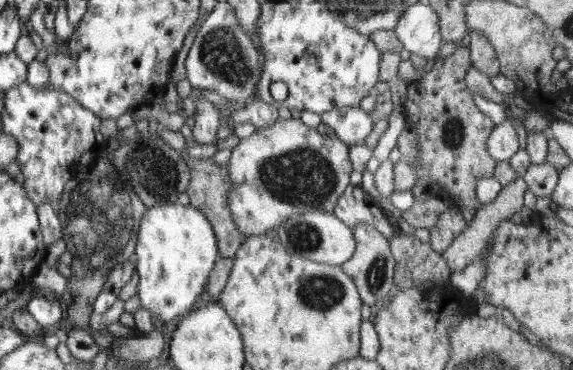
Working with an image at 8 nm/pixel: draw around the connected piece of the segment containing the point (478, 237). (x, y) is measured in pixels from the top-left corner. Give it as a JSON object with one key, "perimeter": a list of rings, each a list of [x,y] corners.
{"perimeter":[[[519,174],[510,184],[504,185],[501,188],[499,195],[490,202],[490,204],[483,205],[481,208],[477,209],[471,224],[441,253],[451,273],[462,272],[462,270],[466,269],[466,267],[474,261],[474,258],[483,252],[484,248],[487,248],[487,244],[489,244],[489,240],[493,238],[493,233],[498,228],[498,225],[510,220],[512,215],[523,207],[524,194],[526,194],[526,190],[528,189],[528,185],[522,178],[522,174]]]}

